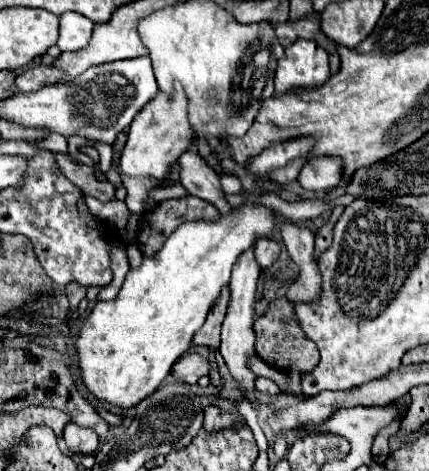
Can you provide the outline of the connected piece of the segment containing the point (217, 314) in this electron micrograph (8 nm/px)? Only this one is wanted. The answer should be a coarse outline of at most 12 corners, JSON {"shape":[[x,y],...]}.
{"shape":[[229,287],[221,291],[193,345],[217,347],[229,303]]}

